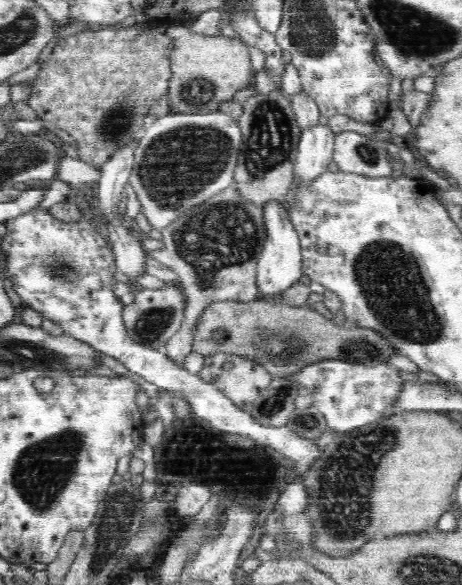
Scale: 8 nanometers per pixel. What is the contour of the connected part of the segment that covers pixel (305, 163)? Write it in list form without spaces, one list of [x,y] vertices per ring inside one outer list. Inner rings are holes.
[[[325,119],[318,120],[316,124],[301,131],[294,163],[294,184],[329,171],[328,166],[333,161],[335,135]]]

